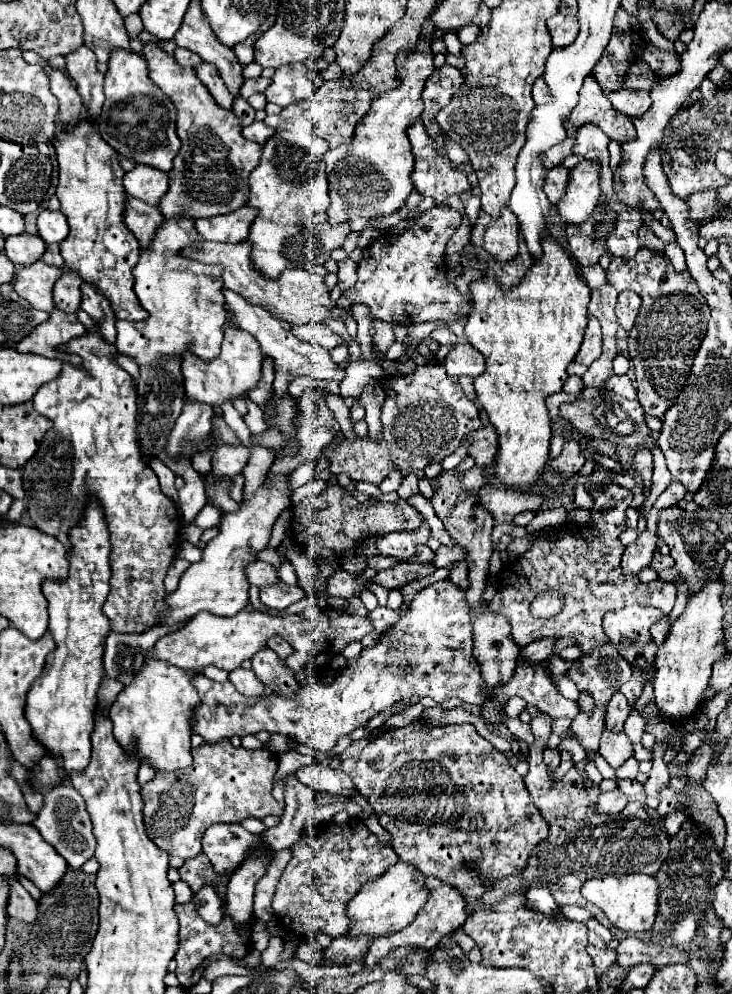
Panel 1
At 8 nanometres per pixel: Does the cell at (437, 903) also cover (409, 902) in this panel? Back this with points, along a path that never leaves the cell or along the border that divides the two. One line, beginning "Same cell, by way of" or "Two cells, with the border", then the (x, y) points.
Two cells, with the border (372, 939), (392, 936), (393, 933), (401, 932), (413, 921), (414, 916), (423, 908), (428, 899), (428, 891), (425, 889), (424, 884), (426, 876)

